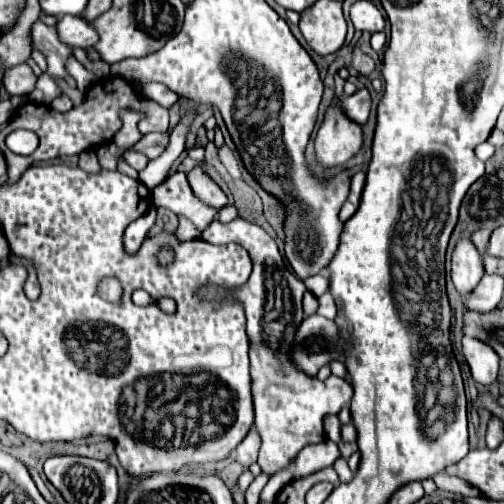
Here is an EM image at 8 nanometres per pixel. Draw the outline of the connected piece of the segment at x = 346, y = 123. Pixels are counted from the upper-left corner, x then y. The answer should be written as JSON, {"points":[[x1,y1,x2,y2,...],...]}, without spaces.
{"points":[[333,98,315,136,315,152,319,164,323,164,325,168,345,166,347,160,361,150,361,142,361,126,355,120,347,118,343,108,339,106,339,98]]}

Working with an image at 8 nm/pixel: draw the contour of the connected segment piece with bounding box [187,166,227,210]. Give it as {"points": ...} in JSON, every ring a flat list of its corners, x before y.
{"points":[[195,166,189,174,189,184,193,188,193,192,203,200,203,202,209,202,209,206,215,206,217,210,223,208,227,204,227,196,225,192,209,178,209,174,205,172,205,168,201,166]]}

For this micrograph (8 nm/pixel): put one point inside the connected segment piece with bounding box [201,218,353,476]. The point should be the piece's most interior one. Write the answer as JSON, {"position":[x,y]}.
{"position":[290,406]}

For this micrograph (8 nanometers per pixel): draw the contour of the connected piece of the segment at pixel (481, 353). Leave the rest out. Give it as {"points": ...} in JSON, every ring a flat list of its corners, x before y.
{"points":[[475,338,461,340,463,356,471,368,471,376,477,384,491,384,497,378,499,356,487,344,477,342]]}

